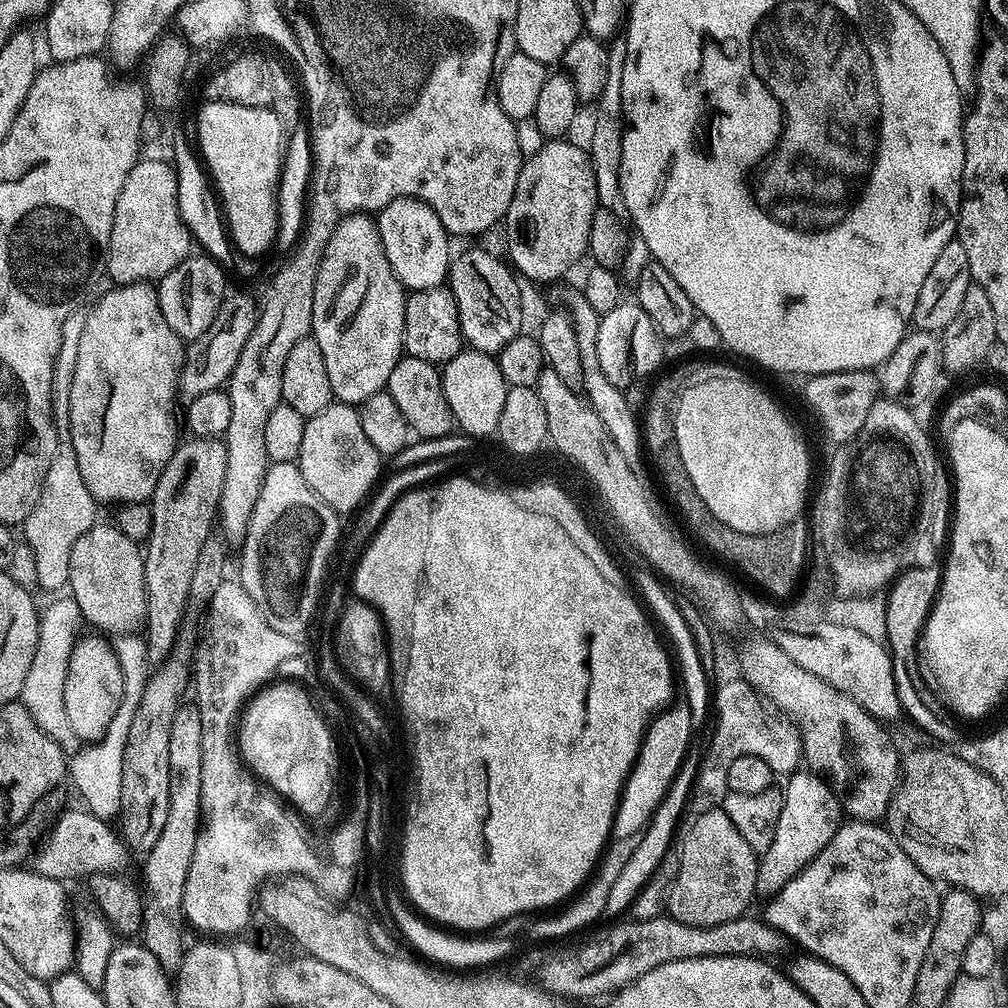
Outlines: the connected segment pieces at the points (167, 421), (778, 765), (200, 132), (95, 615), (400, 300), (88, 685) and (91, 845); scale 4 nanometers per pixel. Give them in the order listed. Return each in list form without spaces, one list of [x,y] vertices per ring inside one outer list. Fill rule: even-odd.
[[[151,283],[122,284],[109,287],[109,292],[93,306],[80,328],[80,337],[76,340],[76,361],[72,364],[72,385],[68,388],[68,420],[67,427],[72,430],[72,445],[74,454],[78,454],[78,470],[82,470],[82,482],[86,482],[86,490],[101,505],[116,504],[143,504],[151,501],[154,490],[158,486],[158,478],[162,470],[166,470],[166,462],[176,453],[178,439],[176,440],[176,420],[178,424],[178,412],[176,416],[176,400],[178,401],[178,389],[180,386],[180,371],[184,365],[186,351],[185,341],[181,340],[174,330],[170,330],[170,322],[160,309],[159,291]]]
[[[743,678],[735,679],[726,681],[717,692],[714,692],[716,733],[712,736],[712,745],[709,746],[704,760],[702,756],[699,761],[696,777],[692,783],[692,791],[686,805],[687,815],[692,818],[706,814],[706,810],[723,805],[729,794],[726,774],[730,774],[730,762],[736,761],[737,758],[754,754],[762,758],[762,762],[766,762],[774,774],[780,772],[791,774],[802,764],[799,732],[795,727],[785,723],[779,715],[769,711],[765,701]]]
[[[218,101],[204,102],[201,105],[200,113],[194,116],[198,152],[210,173],[211,183],[218,193],[222,216],[226,221],[227,235],[241,257],[256,258],[268,247],[271,249],[276,242],[277,180],[280,177],[286,128],[270,109]]]
[[[97,522],[74,542],[74,550],[70,550],[67,587],[72,588],[70,596],[76,601],[81,617],[85,621],[88,619],[97,633],[128,638],[145,627],[144,554],[141,545],[126,538],[115,523]]]
[[[348,214],[334,230],[314,282],[311,337],[322,350],[330,390],[339,403],[359,406],[366,398],[385,391],[390,373],[404,352],[404,302],[406,289],[394,274],[382,246],[379,223],[368,214]]]
[[[91,634],[75,641],[72,653],[68,659],[68,673],[66,674],[66,686],[64,687],[64,701],[66,702],[66,718],[70,718],[70,726],[74,734],[82,742],[93,742],[102,739],[113,721],[114,714],[118,711],[122,702],[123,674],[120,659],[116,657],[115,647],[103,635]]]
[[[87,810],[81,812],[61,811],[56,817],[46,841],[35,857],[35,871],[46,878],[69,882],[75,876],[118,876],[127,873],[130,849],[124,843],[119,831],[109,821],[96,818]]]

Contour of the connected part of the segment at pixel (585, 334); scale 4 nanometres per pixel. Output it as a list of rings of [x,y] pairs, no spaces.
[[[580,290],[570,293],[565,298],[564,304],[563,307],[576,331],[578,350],[582,350],[583,395],[594,410],[594,414],[602,418],[602,426],[606,426],[614,446],[622,450],[622,458],[626,458],[626,462],[630,462],[633,466],[639,465],[640,456],[642,460],[642,424],[638,419],[637,409],[632,408],[630,402],[626,402],[621,388],[614,386],[614,382],[610,382],[610,378],[602,374],[602,366],[598,362],[598,326],[601,313],[596,312],[594,306],[590,306],[590,302],[586,302],[583,291]]]

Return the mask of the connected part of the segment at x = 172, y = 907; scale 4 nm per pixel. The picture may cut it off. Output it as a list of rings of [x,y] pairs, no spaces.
[[[184,702],[174,714],[174,722],[170,722],[170,810],[166,814],[166,826],[162,826],[158,842],[154,842],[152,849],[143,857],[144,878],[148,882],[149,893],[147,892],[144,905],[142,943],[166,970],[179,968],[185,954],[186,944],[180,941],[180,922],[182,923],[186,874],[190,874],[190,862],[194,862],[194,846],[198,842],[198,834],[202,827],[201,802],[202,714],[195,702]]]

